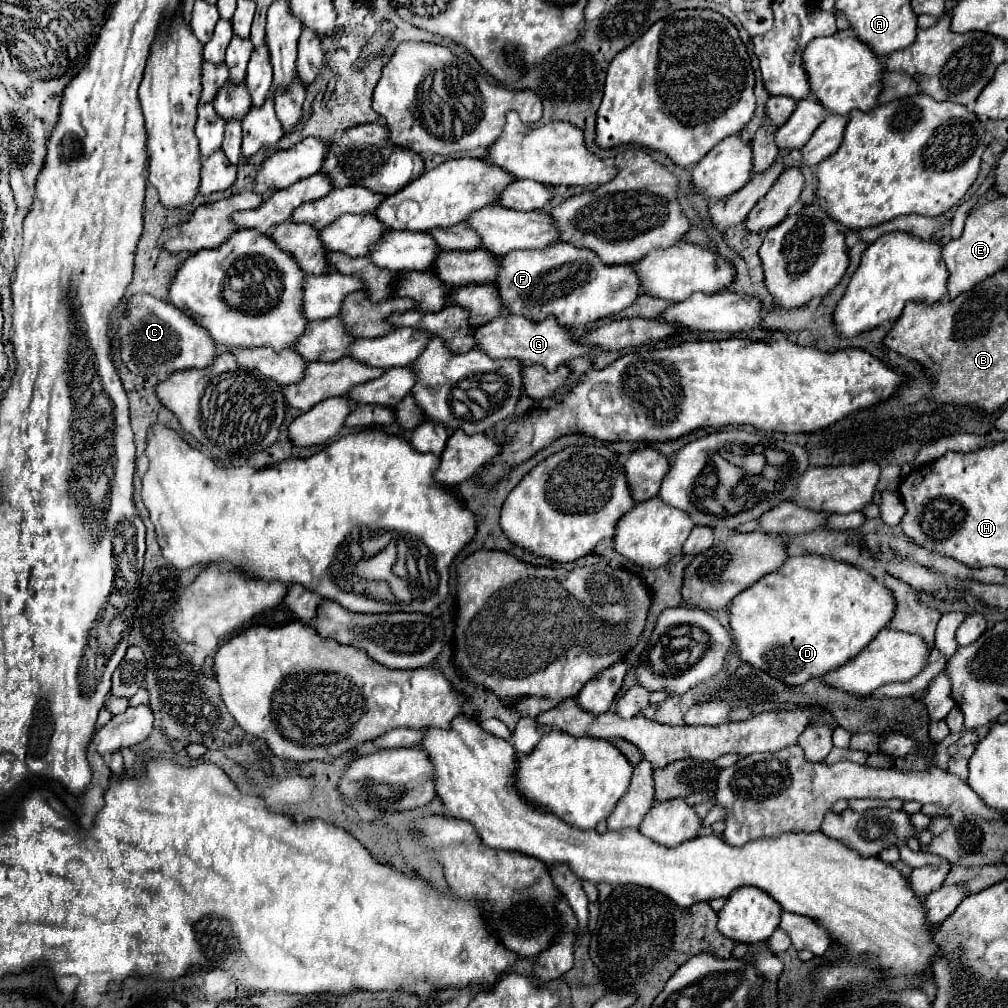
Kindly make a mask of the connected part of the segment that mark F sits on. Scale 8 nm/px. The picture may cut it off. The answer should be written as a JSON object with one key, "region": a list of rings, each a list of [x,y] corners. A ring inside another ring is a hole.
{"region":[[[570,243],[552,245],[552,249],[542,251],[524,249],[504,255],[496,285],[508,313],[524,315],[534,321],[554,315],[564,327],[586,325],[602,317],[616,315],[644,295],[640,275],[632,263],[606,265],[592,249]]]}

